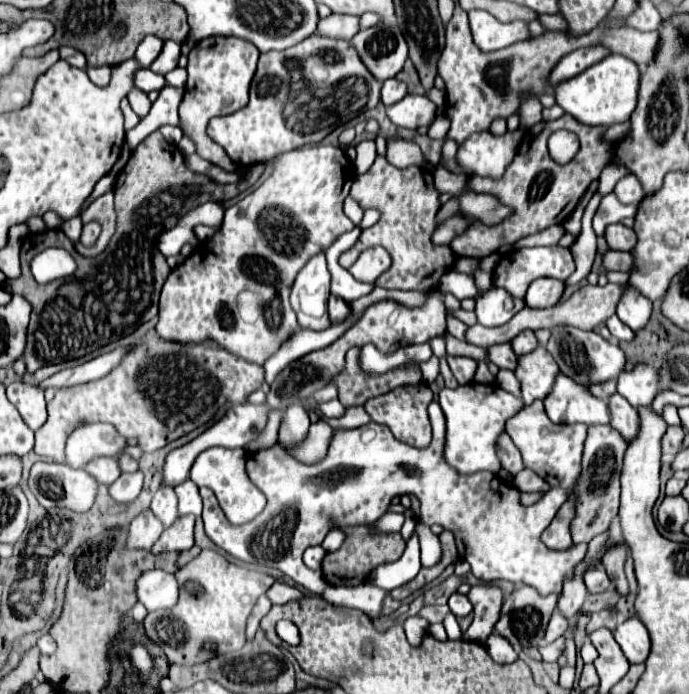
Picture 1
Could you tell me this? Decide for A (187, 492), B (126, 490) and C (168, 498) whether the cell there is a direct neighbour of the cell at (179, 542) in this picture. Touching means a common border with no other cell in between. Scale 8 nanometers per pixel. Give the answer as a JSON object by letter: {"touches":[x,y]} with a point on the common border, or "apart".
{"A":{"touches":[188,514]},"B":"apart","C":{"touches":[172,522]}}

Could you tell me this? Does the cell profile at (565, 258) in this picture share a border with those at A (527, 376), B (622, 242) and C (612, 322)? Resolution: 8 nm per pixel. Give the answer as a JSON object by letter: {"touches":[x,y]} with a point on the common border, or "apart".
{"A":"apart","B":"apart","C":"apart"}

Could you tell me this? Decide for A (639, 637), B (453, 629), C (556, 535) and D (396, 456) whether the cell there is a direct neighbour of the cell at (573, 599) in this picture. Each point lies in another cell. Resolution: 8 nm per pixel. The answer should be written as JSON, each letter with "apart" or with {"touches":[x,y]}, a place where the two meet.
{"A":"apart","B":"apart","C":"apart","D":{"touches":[570,578]}}

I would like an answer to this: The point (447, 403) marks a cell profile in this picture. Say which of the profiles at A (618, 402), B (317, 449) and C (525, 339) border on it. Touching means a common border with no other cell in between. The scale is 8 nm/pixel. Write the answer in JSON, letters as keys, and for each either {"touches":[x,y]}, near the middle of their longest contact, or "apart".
{"A":"apart","B":"apart","C":"apart"}

